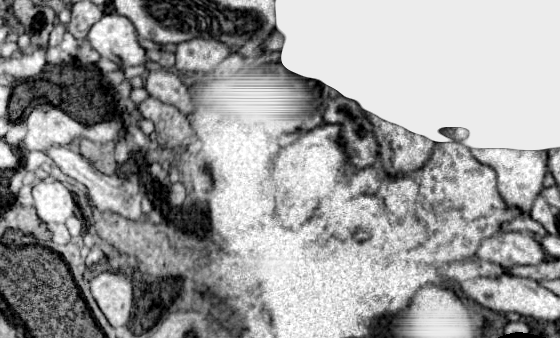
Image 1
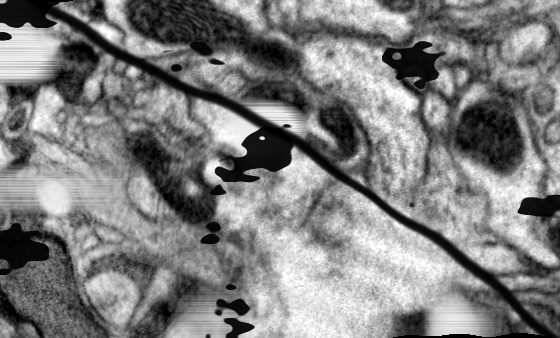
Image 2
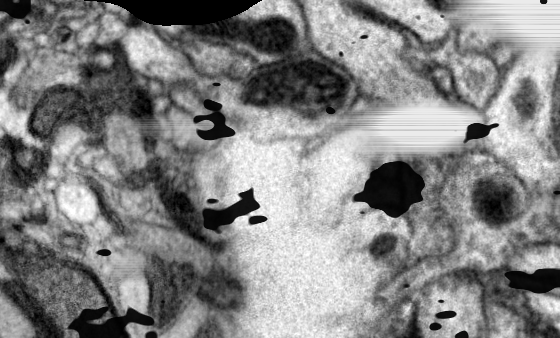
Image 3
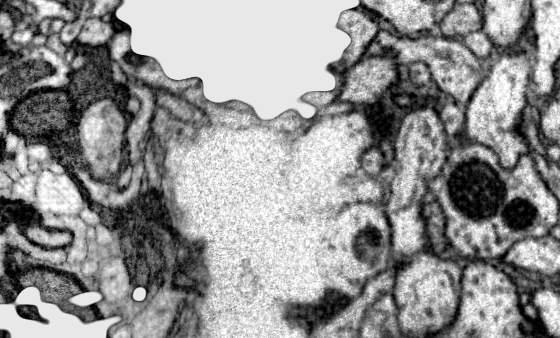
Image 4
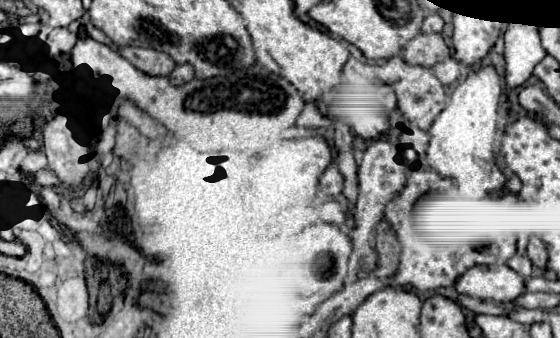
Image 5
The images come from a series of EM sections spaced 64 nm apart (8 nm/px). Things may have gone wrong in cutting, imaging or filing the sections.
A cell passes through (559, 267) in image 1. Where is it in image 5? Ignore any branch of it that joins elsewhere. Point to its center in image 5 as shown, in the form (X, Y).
(529, 300)

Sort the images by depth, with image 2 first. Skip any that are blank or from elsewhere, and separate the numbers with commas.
2, 1, 3, 5, 4

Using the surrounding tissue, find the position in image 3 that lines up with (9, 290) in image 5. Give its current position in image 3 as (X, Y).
(70, 283)

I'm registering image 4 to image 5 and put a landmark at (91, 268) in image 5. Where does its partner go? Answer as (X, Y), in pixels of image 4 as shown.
(132, 253)

